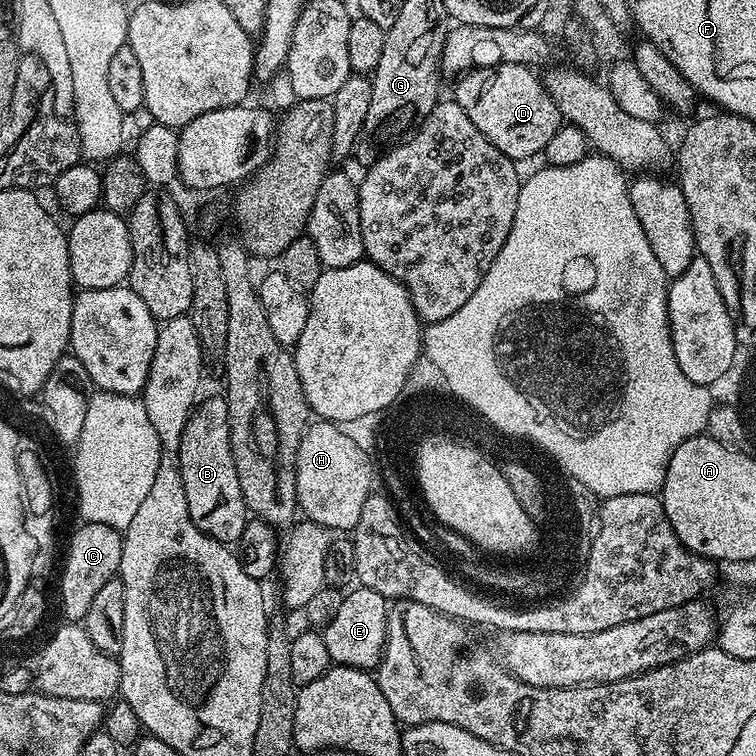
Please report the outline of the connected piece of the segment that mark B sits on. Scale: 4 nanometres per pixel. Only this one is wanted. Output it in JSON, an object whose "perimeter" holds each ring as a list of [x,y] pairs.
{"perimeter":[[[223,395],[208,396],[196,404],[181,440],[181,472],[190,518],[198,530],[225,545],[239,541],[246,523],[242,486],[238,486],[238,470],[230,446],[228,402]]]}

